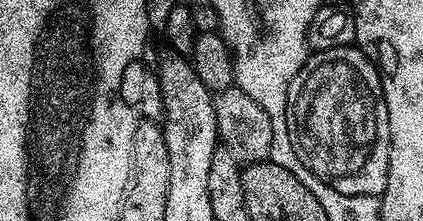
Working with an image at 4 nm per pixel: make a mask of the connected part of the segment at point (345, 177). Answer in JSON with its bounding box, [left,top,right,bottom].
[286,46,390,197]

